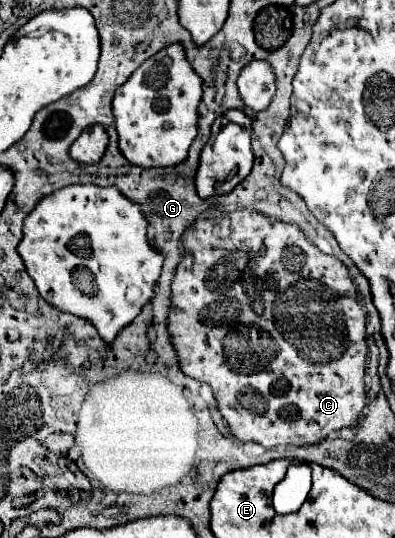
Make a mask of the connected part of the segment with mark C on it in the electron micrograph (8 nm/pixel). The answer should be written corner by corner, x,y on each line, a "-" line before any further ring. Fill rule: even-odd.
210,208
208,212
202,212
198,220
194,220
186,232
182,234
182,262
176,266
174,272
174,282
172,282
172,308
170,308
170,336
174,340
174,348
178,352
180,368
186,372
186,376
196,378
200,382
206,382
212,386
214,396
218,400
218,408
222,416
228,420
232,434
240,442
258,442
264,448
274,448
282,444
294,444
294,446
304,446
304,444
316,444
318,440
324,440
328,434
356,426
362,410
366,408
366,356
368,356
368,344
366,344
366,308
360,300
358,288
354,280
348,274
348,268
344,266
342,260
336,256
320,252
312,242
308,242
302,234
302,230
296,224
280,222
280,220
270,220
268,216
254,212
254,210
234,210
226,212
222,208

